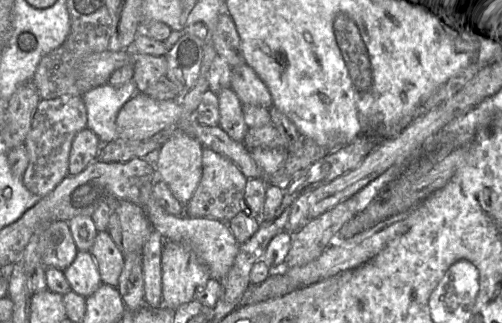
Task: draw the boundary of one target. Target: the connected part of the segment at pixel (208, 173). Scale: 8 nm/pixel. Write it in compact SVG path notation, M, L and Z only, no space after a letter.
M203 147L202 168L201 181L191 200L184 205L185 214L213 218L228 224L239 212L247 210L245 188L248 178L234 162L207 147Z

